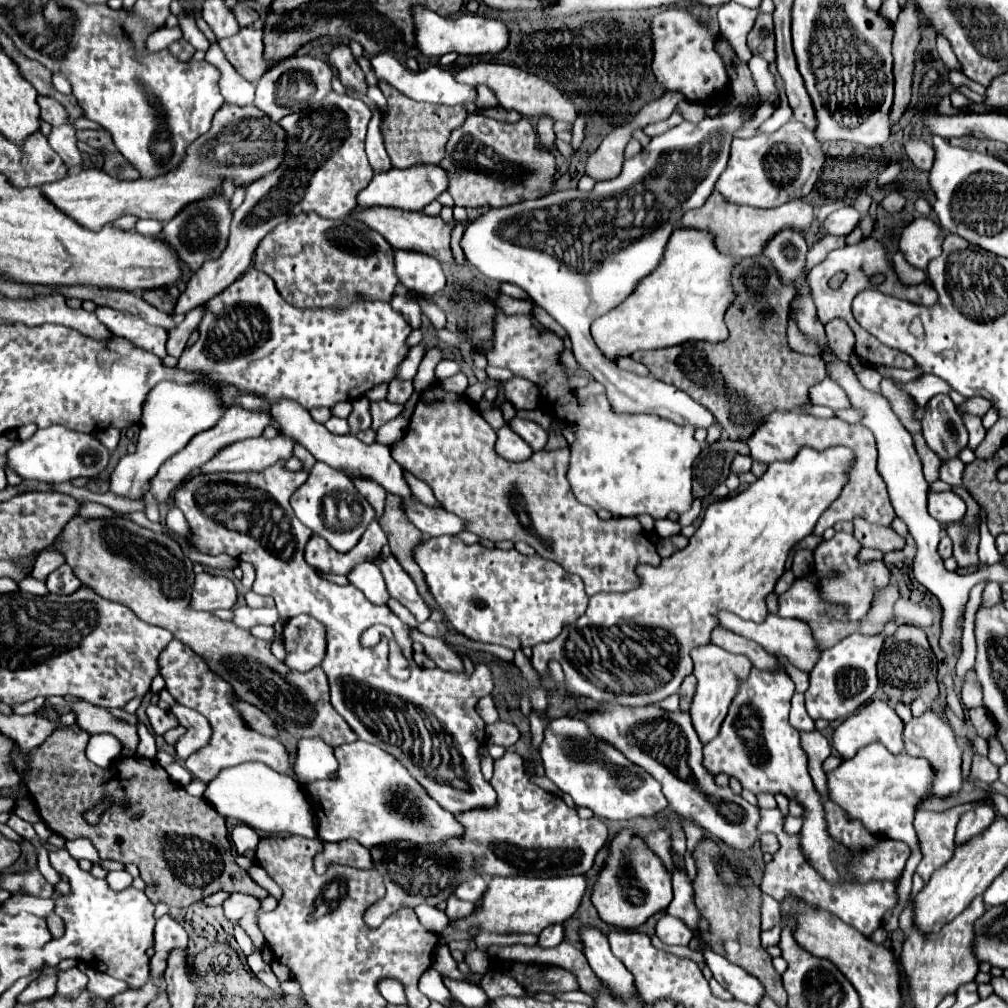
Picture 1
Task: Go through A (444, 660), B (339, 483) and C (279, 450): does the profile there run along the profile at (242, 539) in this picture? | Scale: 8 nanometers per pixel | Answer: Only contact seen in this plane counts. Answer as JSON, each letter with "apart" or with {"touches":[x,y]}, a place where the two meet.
{"A":{"touches":[450,670]},"B":{"touches":[293,509]},"C":{"touches":[244,470]}}

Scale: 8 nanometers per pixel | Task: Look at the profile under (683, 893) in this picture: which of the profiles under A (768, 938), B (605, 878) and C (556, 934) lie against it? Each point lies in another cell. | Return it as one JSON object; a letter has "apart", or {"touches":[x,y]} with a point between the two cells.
{"A":"apart","B":{"touches":[672,892]},"C":"apart"}

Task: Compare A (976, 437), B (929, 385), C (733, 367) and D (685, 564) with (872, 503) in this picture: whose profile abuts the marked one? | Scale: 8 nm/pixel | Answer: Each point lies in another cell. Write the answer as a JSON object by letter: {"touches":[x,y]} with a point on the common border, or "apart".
{"A":"apart","B":"apart","C":{"touches":[765,421]},"D":{"touches":[823,450]}}

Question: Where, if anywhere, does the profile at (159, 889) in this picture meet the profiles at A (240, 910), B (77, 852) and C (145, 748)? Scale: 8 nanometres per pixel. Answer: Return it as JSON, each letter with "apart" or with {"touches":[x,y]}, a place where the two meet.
{"A":{"touches":[247,893]},"B":{"touches":[90,841]},"C":{"touches":[144,757]}}

